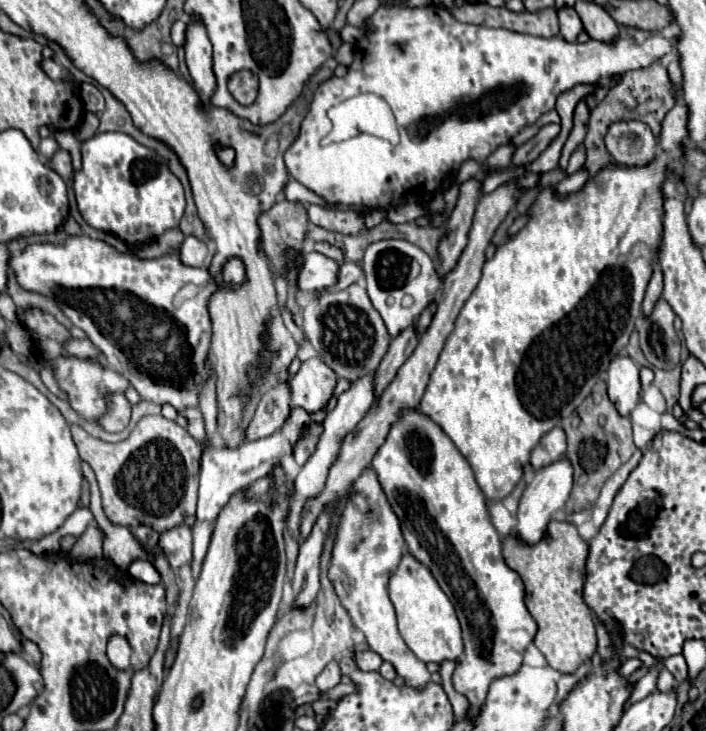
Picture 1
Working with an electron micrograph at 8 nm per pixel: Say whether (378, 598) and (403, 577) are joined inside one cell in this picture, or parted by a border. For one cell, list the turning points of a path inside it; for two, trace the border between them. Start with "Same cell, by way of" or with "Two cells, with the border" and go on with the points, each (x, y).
Two cells, with the border (408, 550), (402, 556), (396, 571), (389, 577), (387, 585), (389, 599), (392, 601), (397, 616), (397, 627), (406, 646)

